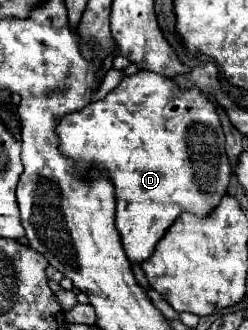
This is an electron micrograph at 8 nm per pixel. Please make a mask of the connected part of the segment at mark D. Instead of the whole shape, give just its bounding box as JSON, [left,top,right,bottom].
[57,71,231,263]

